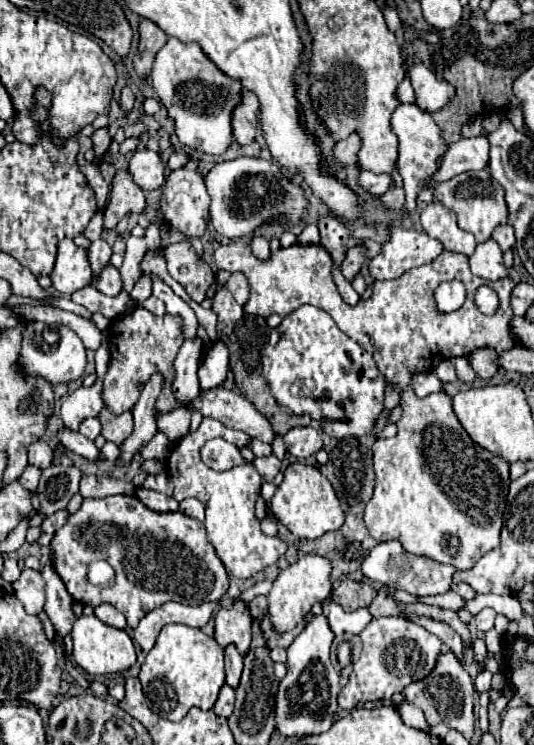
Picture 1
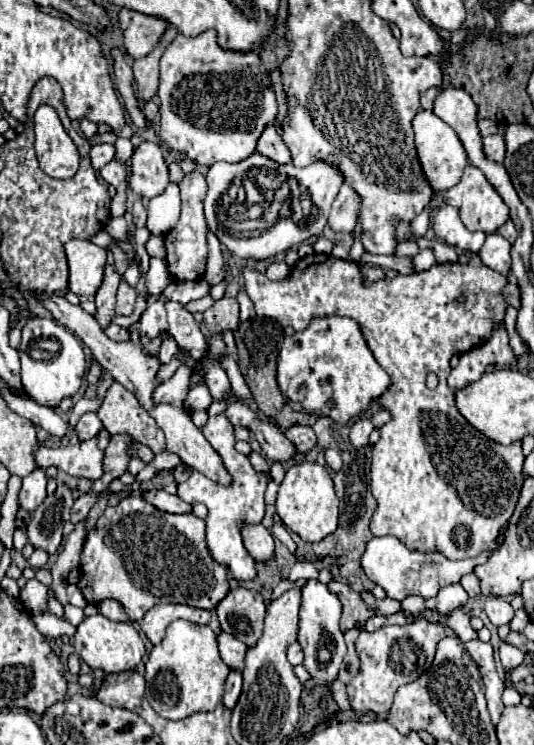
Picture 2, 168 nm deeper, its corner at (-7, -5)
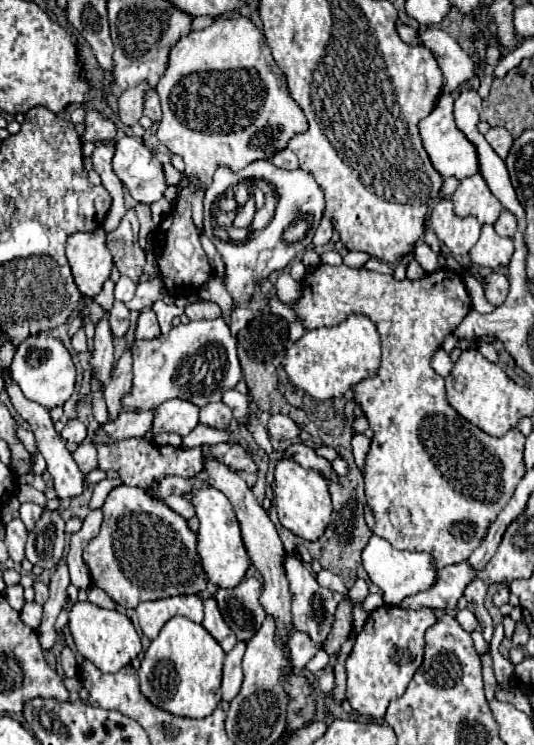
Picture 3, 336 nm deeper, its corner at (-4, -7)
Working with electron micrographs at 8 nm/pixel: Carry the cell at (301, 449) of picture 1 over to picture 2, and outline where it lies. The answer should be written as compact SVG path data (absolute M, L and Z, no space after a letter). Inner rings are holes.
M290 425L284 431L284 435L296 445L298 453L308 453L316 445L316 435L312 427L306 427L306 425Z

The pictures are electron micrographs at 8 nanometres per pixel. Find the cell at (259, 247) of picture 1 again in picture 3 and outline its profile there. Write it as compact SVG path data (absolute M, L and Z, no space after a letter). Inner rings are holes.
M281 273L277 277L275 287L277 287L277 297L283 303L291 303L291 301L295 301L301 295L301 283L297 283L289 273Z

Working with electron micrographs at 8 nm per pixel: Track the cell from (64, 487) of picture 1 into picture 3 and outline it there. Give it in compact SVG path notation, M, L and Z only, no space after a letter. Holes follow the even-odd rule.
M43 509L37 525L29 531L27 559L43 569L53 569L63 557L65 521L59 511Z

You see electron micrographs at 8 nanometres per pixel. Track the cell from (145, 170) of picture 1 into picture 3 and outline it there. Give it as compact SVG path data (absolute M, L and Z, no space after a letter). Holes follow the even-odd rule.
M123 137L117 141L113 171L139 203L151 205L159 201L167 189L161 163L151 149L135 137Z

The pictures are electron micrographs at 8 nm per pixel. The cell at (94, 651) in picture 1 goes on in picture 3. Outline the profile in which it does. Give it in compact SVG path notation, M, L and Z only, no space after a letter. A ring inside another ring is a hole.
M89 601L75 603L71 607L69 629L75 639L77 651L87 661L97 665L103 673L117 673L119 669L129 665L141 653L141 639L133 627L131 619L119 611L109 611L109 609L91 605Z

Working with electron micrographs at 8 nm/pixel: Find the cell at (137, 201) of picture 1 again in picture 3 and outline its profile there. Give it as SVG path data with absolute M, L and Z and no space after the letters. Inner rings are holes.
M107 279L105 285L103 285L103 289L101 289L101 293L95 297L95 301L97 301L105 311L109 311L109 309L113 307L113 301L115 301L113 291L115 291L115 283L113 283L111 279Z

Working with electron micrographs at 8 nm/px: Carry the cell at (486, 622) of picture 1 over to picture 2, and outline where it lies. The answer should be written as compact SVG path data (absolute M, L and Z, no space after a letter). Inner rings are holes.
M486 597L484 611L486 611L488 619L492 621L492 625L496 625L496 627L510 623L514 617L514 609L504 597Z

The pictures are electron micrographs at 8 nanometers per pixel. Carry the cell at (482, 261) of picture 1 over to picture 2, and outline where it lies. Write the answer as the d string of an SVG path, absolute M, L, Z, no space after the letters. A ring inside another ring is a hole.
M490 233L482 245L482 249L478 251L482 263L502 275L506 275L510 271L510 243L498 235L498 233Z

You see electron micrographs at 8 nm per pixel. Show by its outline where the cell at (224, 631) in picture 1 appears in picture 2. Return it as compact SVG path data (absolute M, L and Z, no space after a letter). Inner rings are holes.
M236 587L216 605L218 621L224 631L236 635L248 647L254 647L262 635L266 605L258 591Z

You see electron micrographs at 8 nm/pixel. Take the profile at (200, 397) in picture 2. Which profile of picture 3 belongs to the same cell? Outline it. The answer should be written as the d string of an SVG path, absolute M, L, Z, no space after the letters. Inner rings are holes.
M165 401L157 407L157 415L153 421L151 431L145 435L147 441L151 441L151 437L157 431L171 431L177 433L181 437L189 435L199 423L199 407L193 405L191 401Z

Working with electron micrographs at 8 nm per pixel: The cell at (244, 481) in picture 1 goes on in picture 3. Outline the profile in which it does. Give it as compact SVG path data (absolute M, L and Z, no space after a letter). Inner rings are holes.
M199 487L191 491L191 503L197 511L197 517L201 521L201 527L197 531L197 553L201 557L203 569L209 577L209 581L217 587L237 587L249 569L249 557L245 553L245 545L241 541L239 523L235 517L235 511L229 503L229 499L217 491L215 487Z

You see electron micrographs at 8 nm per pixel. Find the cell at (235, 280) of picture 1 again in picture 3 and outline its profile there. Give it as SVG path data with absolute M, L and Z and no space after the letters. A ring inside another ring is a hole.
M235 307L231 313L231 333L239 333L253 320L253 311L247 307Z

